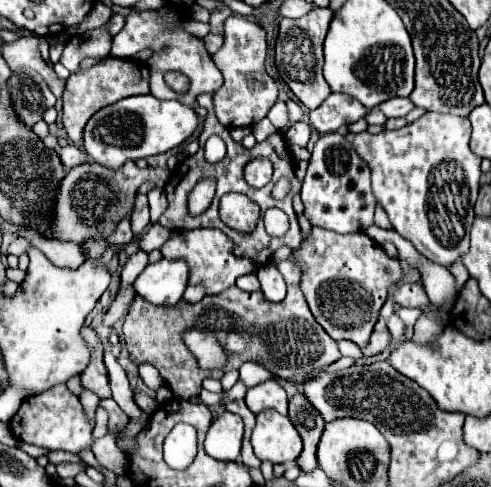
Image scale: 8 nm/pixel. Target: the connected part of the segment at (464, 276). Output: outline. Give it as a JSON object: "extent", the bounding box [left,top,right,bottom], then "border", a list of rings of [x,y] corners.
{"extent":[449,260,469,294],"border":[[[461,260],[454,262],[449,268],[449,271],[456,279],[456,289],[458,294],[461,291],[461,288],[463,288],[465,282],[469,279],[469,274]]]}

